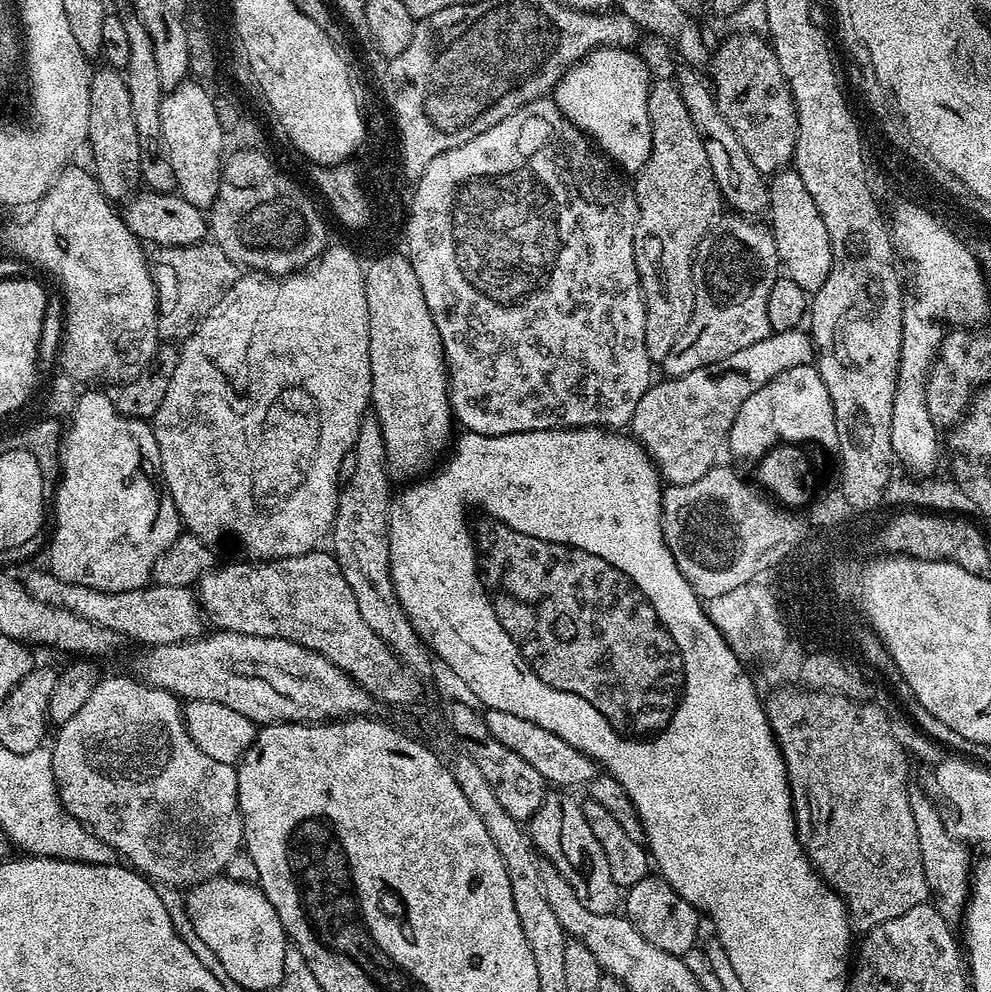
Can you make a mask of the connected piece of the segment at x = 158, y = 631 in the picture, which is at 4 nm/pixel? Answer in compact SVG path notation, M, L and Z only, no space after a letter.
M51 570L30 573L26 587L31 596L42 602L70 610L98 626L120 633L121 637L128 639L129 636L143 646L180 644L184 640L197 639L205 631L206 617L192 588L153 583L138 590L103 592L90 586L62 582L62 578L55 576Z

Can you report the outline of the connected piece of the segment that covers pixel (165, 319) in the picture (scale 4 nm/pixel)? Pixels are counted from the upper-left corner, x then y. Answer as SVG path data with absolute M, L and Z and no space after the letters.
M201 242L181 248L160 246L155 251L156 257L151 257L150 267L152 281L156 284L158 334L164 342L183 342L191 336L197 324L225 299L232 285L241 279L242 272L236 261L231 260L215 242Z

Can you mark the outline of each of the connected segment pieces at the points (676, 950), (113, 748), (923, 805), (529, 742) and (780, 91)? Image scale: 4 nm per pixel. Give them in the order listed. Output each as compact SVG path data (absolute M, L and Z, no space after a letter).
M650 874L642 878L642 882L634 882L634 886L627 889L622 900L623 915L636 927L638 934L646 938L658 950L666 950L666 954L674 954L683 958L688 951L697 947L696 935L700 932L701 913L697 912L670 882L666 882L659 874Z
M107 676L97 680L90 698L86 698L82 705L82 710L78 710L78 714L74 714L70 722L59 725L57 732L60 733L57 734L56 741L50 744L56 792L64 803L64 809L99 840L109 844L117 857L123 858L141 876L148 877L157 885L187 890L194 884L209 880L211 876L221 875L227 869L224 867L235 858L236 851L241 851L244 843L244 823L238 806L238 778L235 767L226 762L218 762L210 758L210 754L202 754L202 750L198 750L184 725L181 701L174 693L153 688L151 684L146 684L139 678L131 680L128 676Z
M913 791L911 798L914 826L918 830L918 850L922 854L922 870L926 874L928 891L934 897L940 912L949 922L959 921L968 907L974 856L968 853L970 848L965 841L956 839L946 820L944 824L939 810L932 805L930 797Z
M497 708L487 709L483 713L483 718L488 733L502 746L510 746L514 754L519 754L542 774L545 782L552 786L568 786L564 784L580 784L586 786L594 777L598 775L598 765L591 760L582 750L562 742L558 734L550 734L550 730L542 730L542 726L534 726L534 722L526 722L526 718L518 718L518 714L506 714Z
M744 32L722 41L710 60L710 84L718 110L722 110L726 122L734 126L734 134L738 134L738 142L742 142L750 162L754 162L761 176L768 178L793 163L798 142L798 114L776 52L771 43L760 36Z

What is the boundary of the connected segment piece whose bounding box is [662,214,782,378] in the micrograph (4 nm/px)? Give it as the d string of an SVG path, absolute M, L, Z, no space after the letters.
M728 214L719 221L712 244L705 243L697 251L692 265L692 286L694 289L694 311L691 313L688 327L681 332L676 344L666 354L662 362L669 377L685 376L699 368L716 364L720 360L730 358L730 354L738 354L738 350L746 350L746 346L754 346L754 342L762 342L771 332L770 318L768 317L768 303L770 290L782 272L780 255L771 231L764 228L755 219L743 214Z

